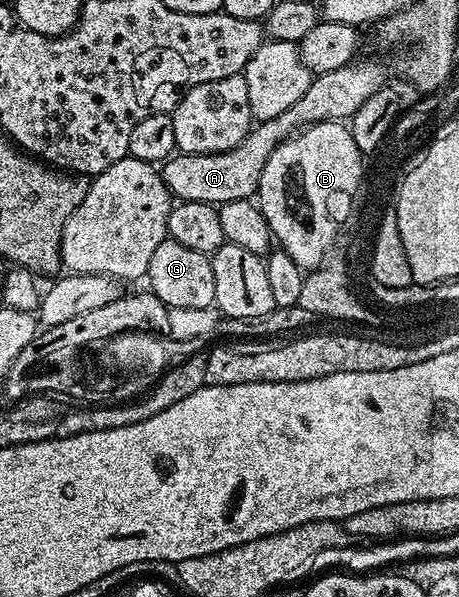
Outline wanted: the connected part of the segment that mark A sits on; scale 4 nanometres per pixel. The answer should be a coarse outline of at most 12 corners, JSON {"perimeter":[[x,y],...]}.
{"perimeter":[[379,61],[312,76],[309,91],[224,153],[162,162],[172,198],[258,194],[283,141],[346,122],[388,84]]}

